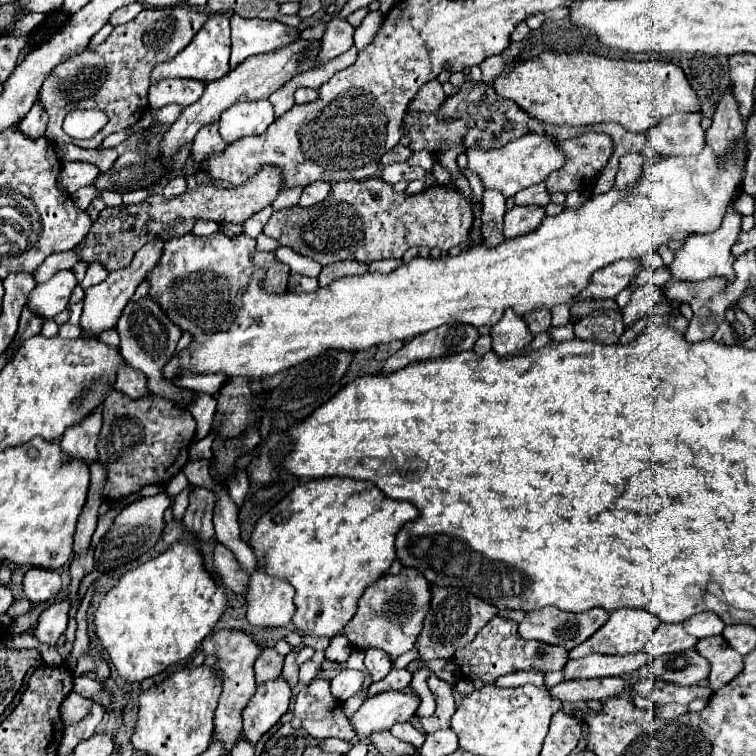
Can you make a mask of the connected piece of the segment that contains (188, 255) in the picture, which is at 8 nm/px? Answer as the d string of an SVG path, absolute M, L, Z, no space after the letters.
M217 230L211 236L187 234L181 238L171 238L169 242L163 244L159 264L145 278L151 286L149 296L155 302L159 302L163 312L171 318L171 322L175 322L181 328L181 332L187 330L191 332L193 338L195 334L213 334L215 330L227 330L227 326L231 326L231 322L235 320L241 296L247 290L249 280L255 272L257 254L259 252L255 248L255 240L247 234L227 238L223 232Z

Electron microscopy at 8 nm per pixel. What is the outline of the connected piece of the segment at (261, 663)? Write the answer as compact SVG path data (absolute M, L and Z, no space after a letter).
M263 648L261 656L255 662L257 684L277 678L281 674L281 666L283 666L283 656L275 648Z

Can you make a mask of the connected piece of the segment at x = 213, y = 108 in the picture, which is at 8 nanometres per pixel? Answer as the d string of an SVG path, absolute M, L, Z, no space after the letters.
M299 38L297 42L273 52L273 54L261 54L261 56L253 56L247 62L243 62L243 66L237 66L237 70L229 72L225 78L217 80L217 82L209 82L203 96L187 106L181 114L181 118L171 124L171 128L163 134L163 142L161 142L161 158L173 158L175 150L179 146L183 146L185 142L191 142L195 138L195 134L199 132L201 126L211 124L211 122L219 122L221 112L231 108L233 104L239 102L251 102L251 100L265 100L269 98L275 90L279 90L285 82L289 82L293 76L307 72L319 54L319 42L307 42L305 38Z

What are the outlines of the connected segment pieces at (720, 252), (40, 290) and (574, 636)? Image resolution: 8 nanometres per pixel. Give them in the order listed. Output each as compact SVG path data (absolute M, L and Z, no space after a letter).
M729 206L719 230L715 230L711 234L693 234L693 236L685 238L685 246L675 252L675 260L669 266L673 272L673 278L685 280L685 282L699 282L699 280L705 280L711 276L725 276L727 280L733 280L735 278L735 272L733 272L735 258L731 254L731 248L733 248L739 232L741 232L741 216L733 210L733 206Z
M61 270L51 280L37 284L37 288L31 290L27 298L27 306L31 306L31 310L45 320L55 318L55 314L67 308L75 286L77 286L77 280L73 272Z
M547 606L541 610L533 610L527 612L525 618L519 622L519 636L525 640L539 640L545 644L553 644L553 646L563 646L565 650L571 650L575 646L579 646L581 642L585 642L589 636L593 636L609 618L609 612L603 608L591 608L583 614L571 614L571 612L563 612L559 608Z

